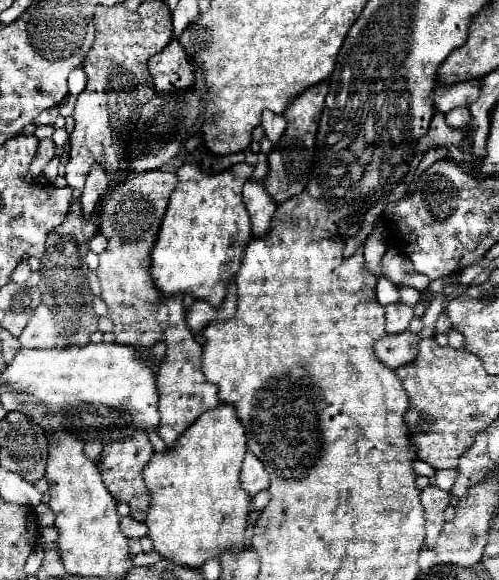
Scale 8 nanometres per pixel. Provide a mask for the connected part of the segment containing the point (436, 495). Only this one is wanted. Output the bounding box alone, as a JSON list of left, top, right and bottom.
[421,486,451,546]

